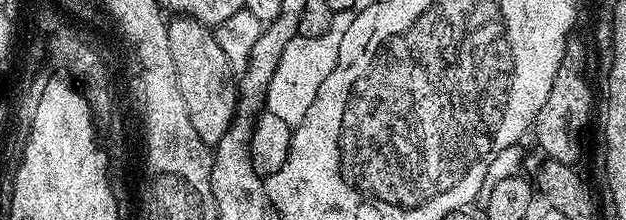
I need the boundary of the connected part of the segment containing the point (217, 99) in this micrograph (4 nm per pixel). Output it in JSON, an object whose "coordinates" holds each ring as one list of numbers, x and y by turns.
{"coordinates":[[173,18,168,24,168,36,174,69,178,69,178,89,182,89,182,101,186,101,190,125,194,125,194,133,203,143,220,143,238,114,238,79,230,61,226,61,226,53,218,46,213,28,199,19]]}

